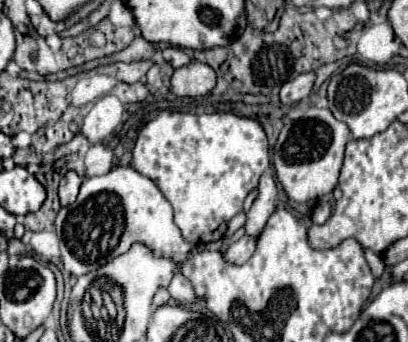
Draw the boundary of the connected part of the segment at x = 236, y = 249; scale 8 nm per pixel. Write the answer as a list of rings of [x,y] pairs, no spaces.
[[[241,236],[237,242],[233,242],[227,250],[225,250],[225,254],[223,254],[223,260],[227,262],[227,264],[245,264],[251,256],[253,256],[253,252],[255,252],[255,242],[257,242],[257,238],[253,238],[253,236]]]

